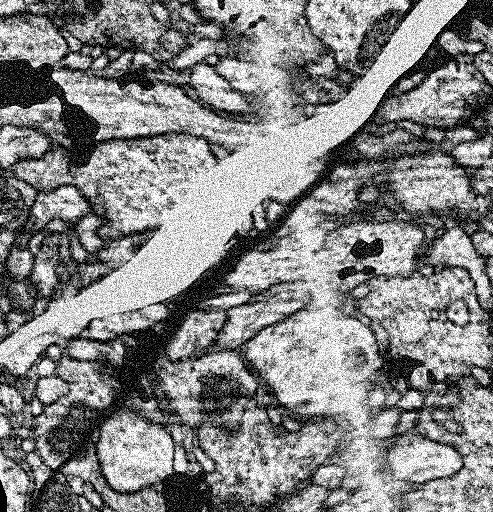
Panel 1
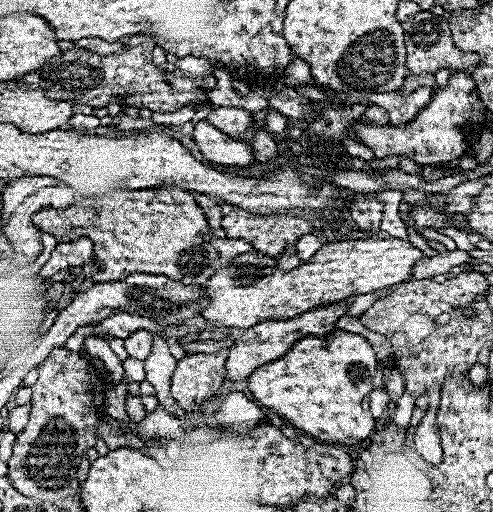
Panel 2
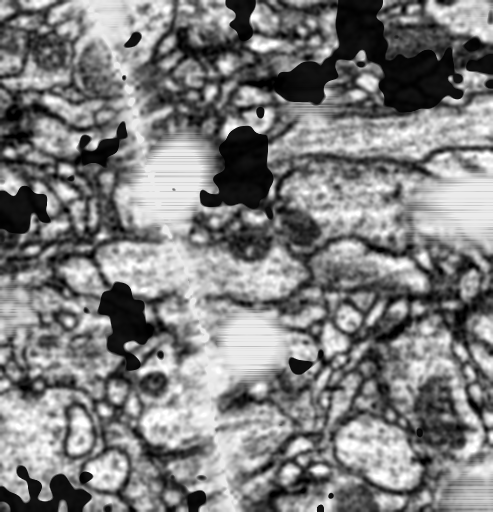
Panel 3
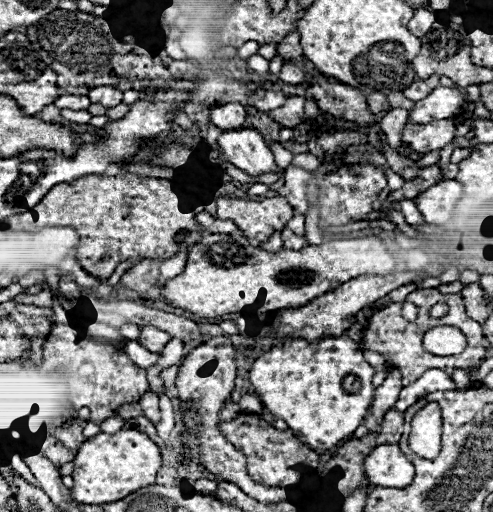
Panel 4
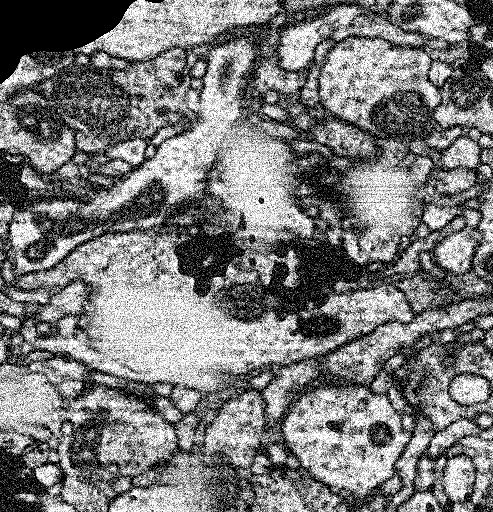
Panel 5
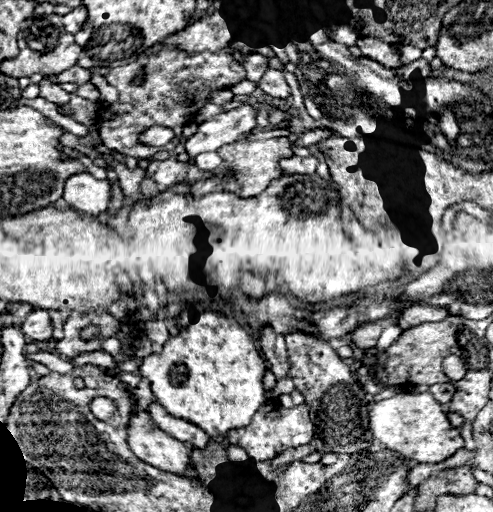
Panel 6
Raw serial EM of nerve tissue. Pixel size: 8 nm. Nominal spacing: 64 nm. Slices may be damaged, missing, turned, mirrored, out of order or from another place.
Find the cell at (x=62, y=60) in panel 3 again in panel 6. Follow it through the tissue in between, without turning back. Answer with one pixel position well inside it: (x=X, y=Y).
(x=33, y=62)

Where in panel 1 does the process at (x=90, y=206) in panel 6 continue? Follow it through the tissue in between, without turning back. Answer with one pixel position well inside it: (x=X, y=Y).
(x=470, y=155)

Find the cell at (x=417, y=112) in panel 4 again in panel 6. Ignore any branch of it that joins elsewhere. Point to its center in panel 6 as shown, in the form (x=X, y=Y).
(x=54, y=94)

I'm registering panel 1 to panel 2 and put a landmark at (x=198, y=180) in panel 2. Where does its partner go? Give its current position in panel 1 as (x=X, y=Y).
(x=206, y=130)

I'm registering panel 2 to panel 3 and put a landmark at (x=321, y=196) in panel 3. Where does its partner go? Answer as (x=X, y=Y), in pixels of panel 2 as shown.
(x=166, y=230)

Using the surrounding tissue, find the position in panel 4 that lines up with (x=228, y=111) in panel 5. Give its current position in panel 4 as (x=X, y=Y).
(x=207, y=59)

